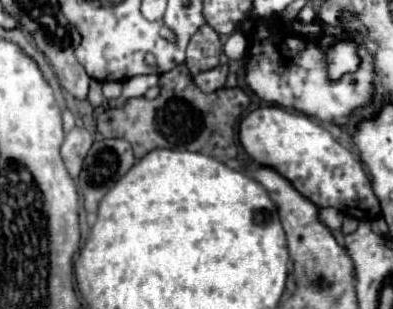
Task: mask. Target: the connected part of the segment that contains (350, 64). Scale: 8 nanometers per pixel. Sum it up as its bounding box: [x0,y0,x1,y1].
[327,40,359,80]

